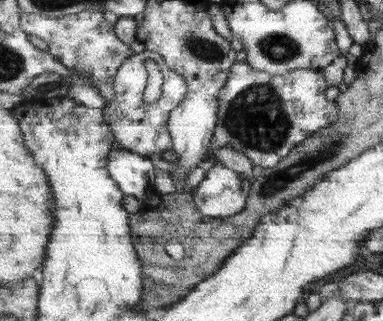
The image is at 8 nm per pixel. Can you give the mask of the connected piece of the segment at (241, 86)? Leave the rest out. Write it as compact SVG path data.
M246 60L236 62L229 79L219 94L219 119L214 143L219 147L228 145L242 151L253 160L254 164L259 165L264 170L276 166L318 130L326 129L338 120L337 102L328 99L325 93L329 85L322 71L302 68L290 70L286 74L273 75L256 70Z

